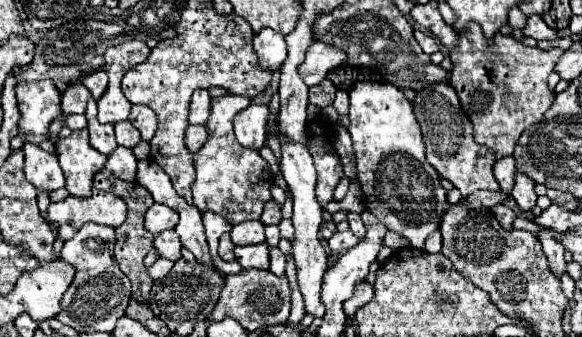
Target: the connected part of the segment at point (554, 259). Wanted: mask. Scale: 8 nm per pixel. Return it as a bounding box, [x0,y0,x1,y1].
[539,230,565,276]

